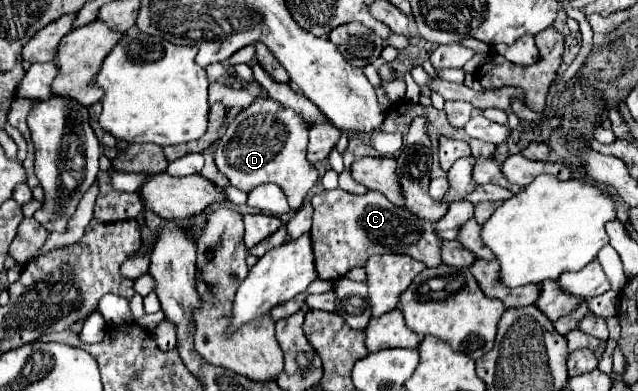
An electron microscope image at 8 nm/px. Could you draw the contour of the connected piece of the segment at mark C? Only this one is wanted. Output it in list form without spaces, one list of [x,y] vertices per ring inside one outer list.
[[[343,189],[321,191],[311,199],[315,209],[311,241],[315,255],[315,269],[319,279],[337,281],[351,269],[363,267],[367,257],[377,253],[403,253],[427,267],[437,267],[441,239],[433,231],[431,221],[423,221],[403,207],[393,205],[383,193],[367,191],[363,195],[345,193]]]

